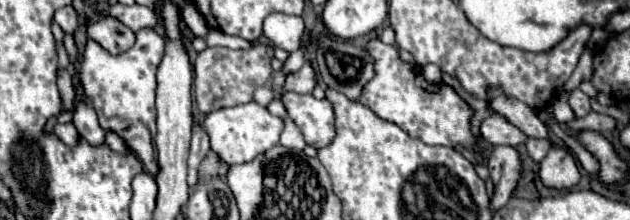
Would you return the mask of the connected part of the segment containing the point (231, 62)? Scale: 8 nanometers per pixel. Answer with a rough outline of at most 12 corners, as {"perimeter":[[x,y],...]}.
{"perimeter":[[207,47],[195,59],[201,113],[253,101],[273,49]]}

